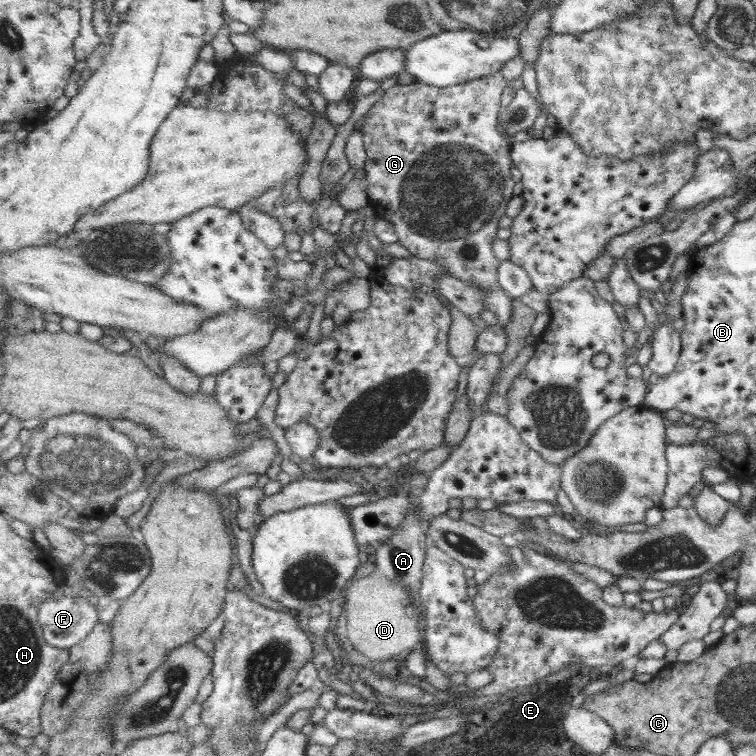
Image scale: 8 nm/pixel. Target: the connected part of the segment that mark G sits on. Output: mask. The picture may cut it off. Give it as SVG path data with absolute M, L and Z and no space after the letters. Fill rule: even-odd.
M501 71L476 78L475 80L441 88L440 86L431 86L418 81L410 84L397 84L392 86L382 97L369 109L359 123L359 128L364 136L365 148L368 154L365 172L368 180L367 194L369 194L370 207L373 208L375 218L381 218L391 222L394 225L399 243L407 249L411 255L417 258L437 262L445 268L445 273L459 278L469 284L477 284L484 290L484 297L488 302L487 310L493 312L499 324L507 330L506 326L510 323L514 308L513 298L508 295L506 290L501 287L498 278L498 269L501 267L501 260L494 253L493 244L497 239L497 230L501 228L501 218L505 217L505 210L509 200L513 198L513 188L515 180L511 176L511 166L513 163L512 143L505 137L504 131L500 126L501 96L505 92L509 81L504 77Z

